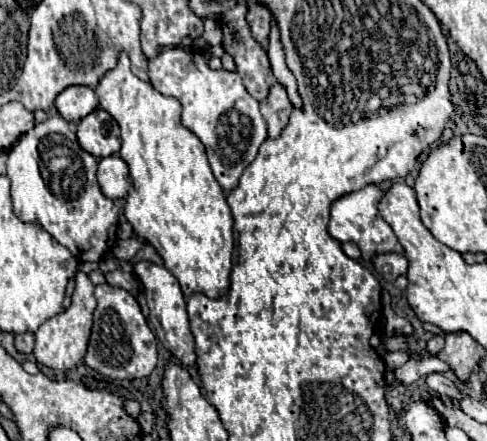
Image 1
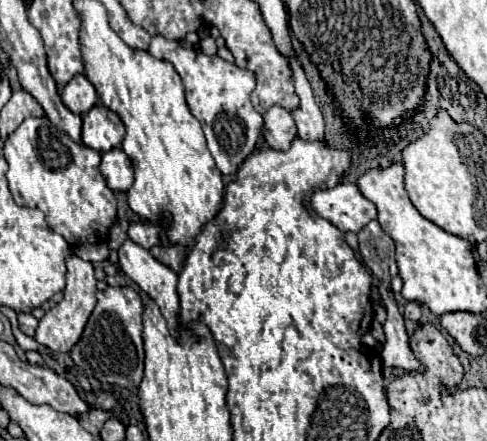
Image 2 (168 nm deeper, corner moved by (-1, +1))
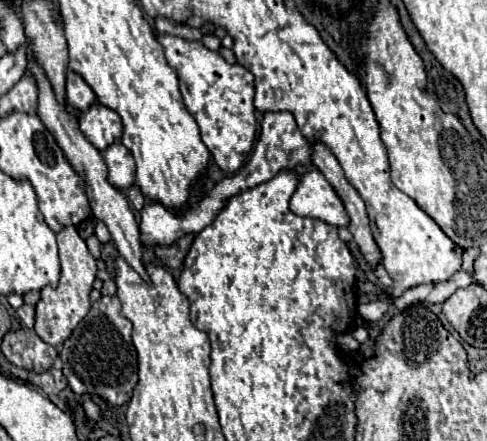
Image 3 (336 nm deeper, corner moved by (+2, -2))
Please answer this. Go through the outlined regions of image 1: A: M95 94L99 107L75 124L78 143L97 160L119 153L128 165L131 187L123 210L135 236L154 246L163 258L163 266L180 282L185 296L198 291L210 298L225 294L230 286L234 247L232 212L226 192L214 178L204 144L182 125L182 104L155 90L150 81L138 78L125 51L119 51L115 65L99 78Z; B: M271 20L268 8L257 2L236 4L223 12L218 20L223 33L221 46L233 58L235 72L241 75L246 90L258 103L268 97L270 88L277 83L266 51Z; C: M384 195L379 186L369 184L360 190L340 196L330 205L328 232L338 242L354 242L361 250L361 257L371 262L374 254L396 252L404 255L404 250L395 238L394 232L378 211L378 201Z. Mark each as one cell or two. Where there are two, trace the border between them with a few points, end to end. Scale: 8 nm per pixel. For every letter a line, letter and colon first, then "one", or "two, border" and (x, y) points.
A: two, border (99, 107), (119, 128), (119, 152)
B: two, border (249, 5), (246, 15), (249, 29), (252, 36), (265, 50)
C: one

